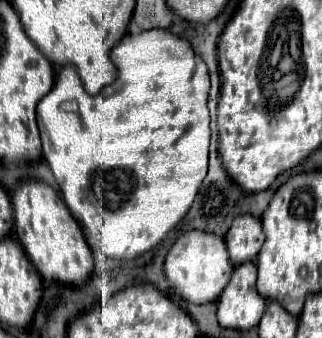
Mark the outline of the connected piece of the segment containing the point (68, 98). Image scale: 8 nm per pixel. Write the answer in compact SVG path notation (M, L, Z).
M150 29L150 31L142 31L138 35L126 35L112 49L112 61L118 67L118 77L112 85L108 85L98 95L88 95L84 91L82 81L80 81L74 67L62 67L58 77L56 77L54 87L38 103L36 115L38 115L38 127L40 127L42 147L44 147L44 159L46 159L48 167L52 169L52 175L60 187L62 199L68 205L68 209L72 211L72 215L76 215L82 221L86 233L90 237L94 237L100 253L104 253L106 257L112 257L112 259L134 259L134 257L150 251L152 247L156 247L168 235L168 231L172 231L178 225L178 221L192 207L194 197L196 197L196 193L198 193L198 189L206 177L208 145L210 145L210 119L208 119L206 99L208 99L208 89L210 89L210 77L208 77L206 63L202 61L200 55L194 53L190 43L186 39L180 39L176 35L166 33L164 29Z

